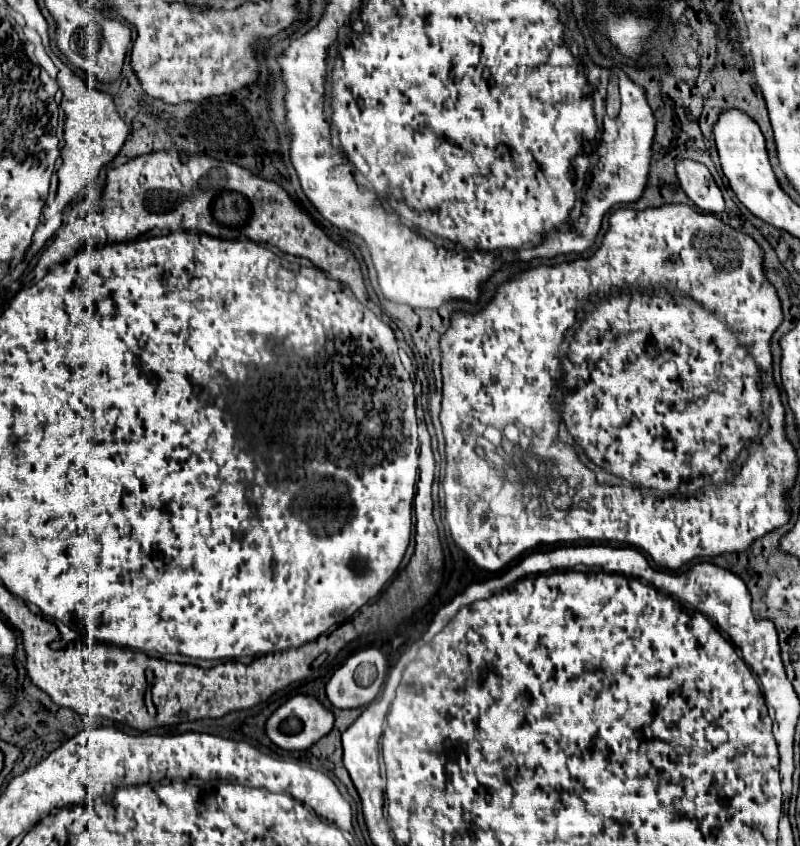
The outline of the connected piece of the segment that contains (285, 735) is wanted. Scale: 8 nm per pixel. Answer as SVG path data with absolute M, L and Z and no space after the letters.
M295 695L285 705L281 705L265 723L267 737L285 751L305 751L313 743L317 743L323 735L333 729L333 713L327 711L315 697L311 695Z

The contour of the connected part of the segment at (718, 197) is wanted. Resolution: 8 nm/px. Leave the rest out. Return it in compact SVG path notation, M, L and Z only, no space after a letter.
M679 161L677 177L687 197L705 213L723 211L723 195L709 169L697 161Z

